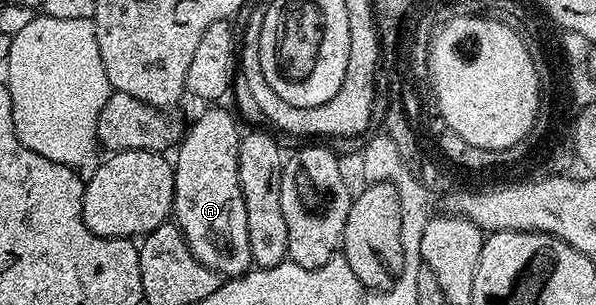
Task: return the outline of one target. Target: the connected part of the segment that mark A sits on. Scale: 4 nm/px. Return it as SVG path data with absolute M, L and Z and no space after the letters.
M221 105L206 107L209 108L190 127L188 124L175 151L171 215L193 256L215 274L235 279L250 270L253 261L251 241L247 241L247 211L243 209L243 189L239 189L237 172L242 132L237 131L238 120L232 110L224 111Z

